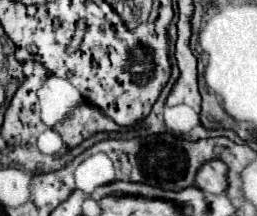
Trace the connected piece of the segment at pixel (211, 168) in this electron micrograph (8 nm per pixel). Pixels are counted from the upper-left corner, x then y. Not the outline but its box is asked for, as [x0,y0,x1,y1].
[196,160,228,194]

